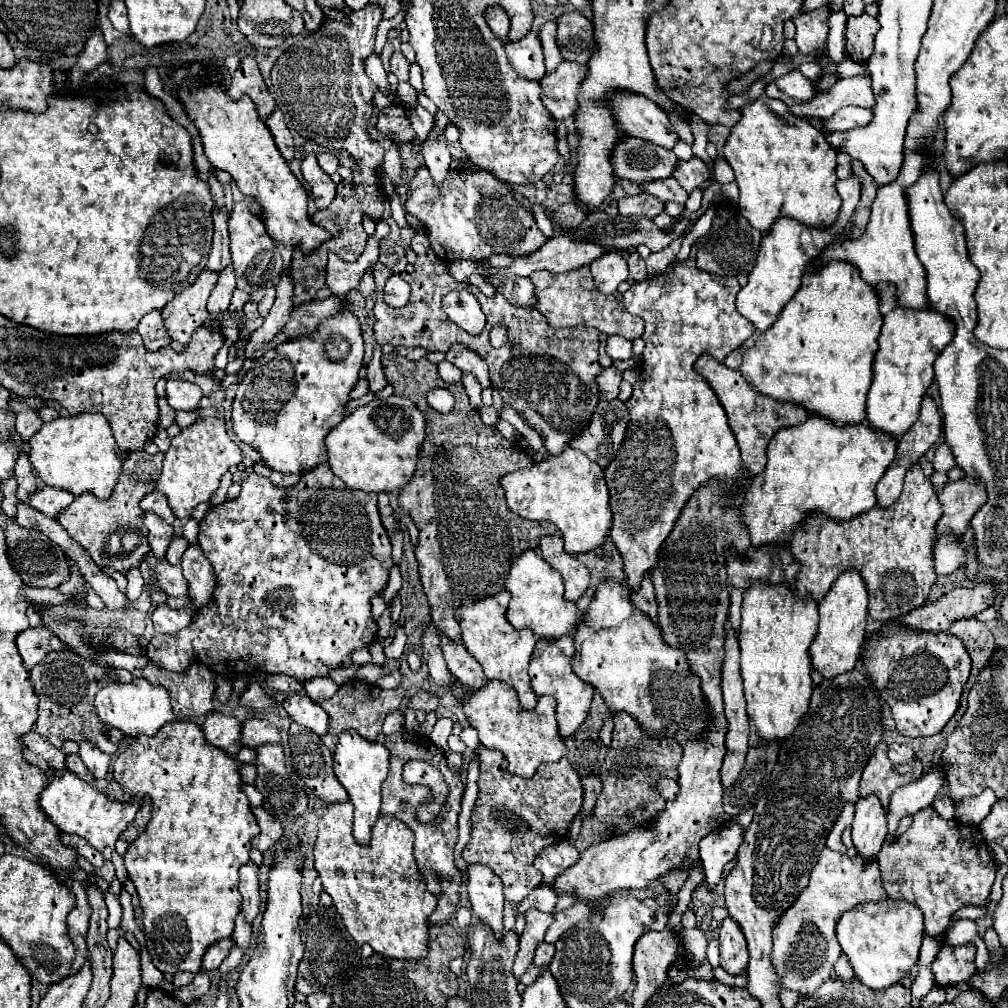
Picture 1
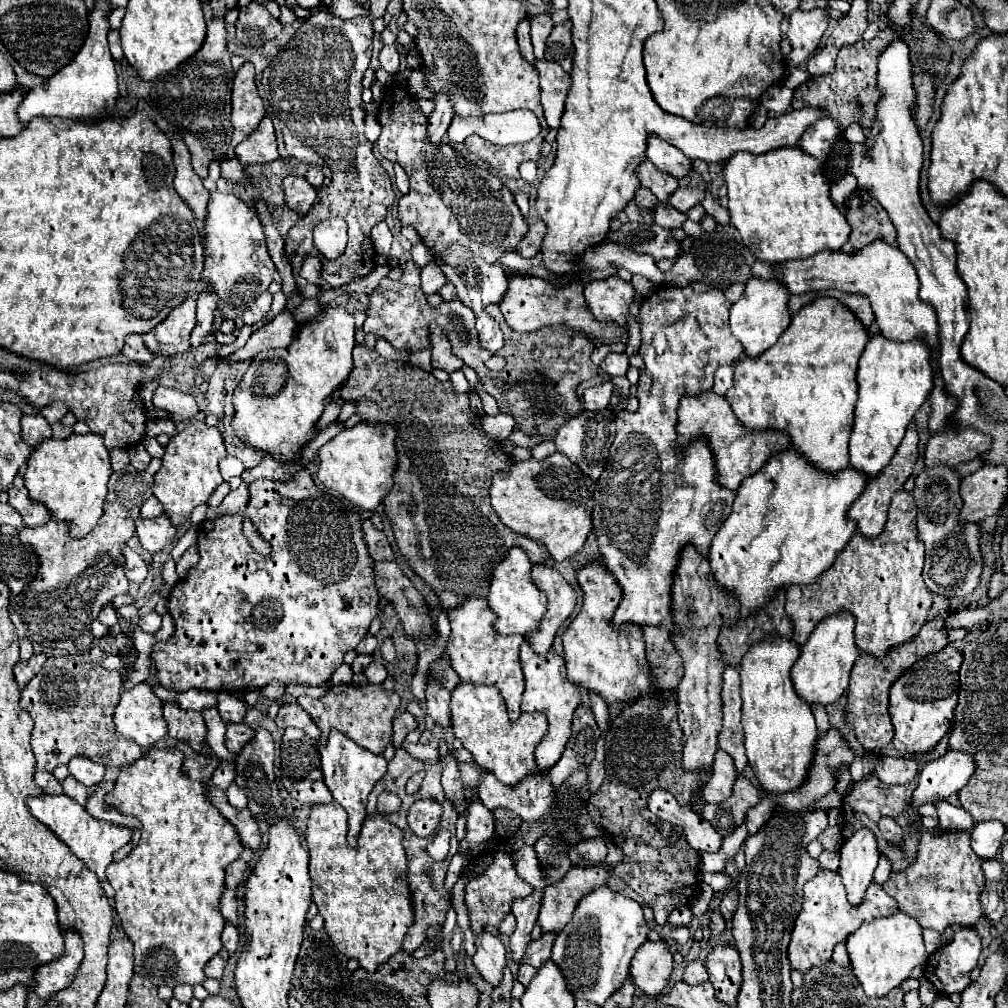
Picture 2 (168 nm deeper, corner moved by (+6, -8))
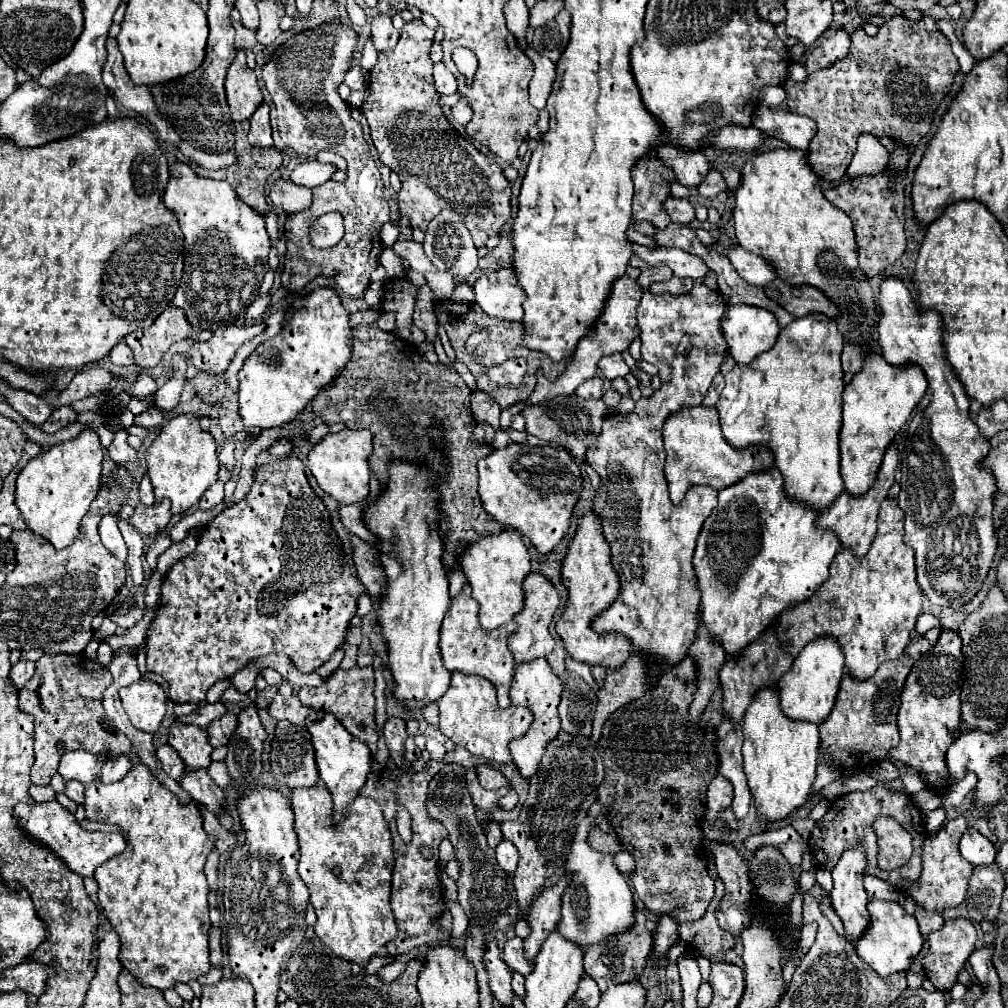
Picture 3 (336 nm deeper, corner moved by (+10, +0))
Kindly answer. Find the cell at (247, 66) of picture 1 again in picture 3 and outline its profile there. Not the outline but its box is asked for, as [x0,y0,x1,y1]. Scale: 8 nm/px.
[226,50,262,120]

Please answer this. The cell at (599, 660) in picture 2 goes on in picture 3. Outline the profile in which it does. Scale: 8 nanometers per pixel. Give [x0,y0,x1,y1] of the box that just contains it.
[556,514,632,670]

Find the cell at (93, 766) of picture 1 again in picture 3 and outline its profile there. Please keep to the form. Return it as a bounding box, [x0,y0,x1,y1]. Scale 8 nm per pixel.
[58,750,104,784]

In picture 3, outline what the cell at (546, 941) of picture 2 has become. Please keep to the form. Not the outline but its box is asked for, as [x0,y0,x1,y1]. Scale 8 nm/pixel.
[502,936,532,976]

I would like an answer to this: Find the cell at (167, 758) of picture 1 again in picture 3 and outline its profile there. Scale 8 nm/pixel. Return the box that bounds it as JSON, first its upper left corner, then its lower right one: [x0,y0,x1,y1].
[86,764,214,990]

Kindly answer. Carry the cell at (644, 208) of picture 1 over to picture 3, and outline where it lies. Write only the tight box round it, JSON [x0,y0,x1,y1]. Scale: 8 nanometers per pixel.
[664,196,694,224]

